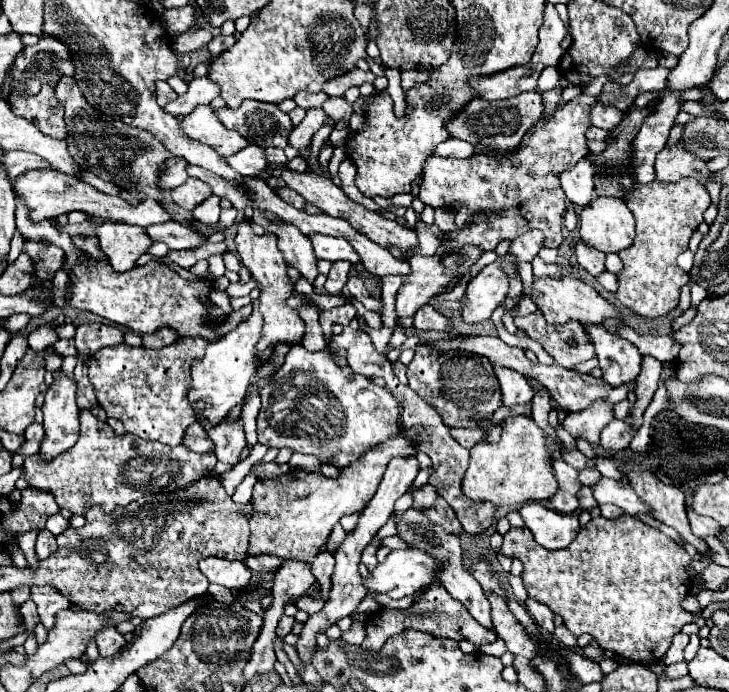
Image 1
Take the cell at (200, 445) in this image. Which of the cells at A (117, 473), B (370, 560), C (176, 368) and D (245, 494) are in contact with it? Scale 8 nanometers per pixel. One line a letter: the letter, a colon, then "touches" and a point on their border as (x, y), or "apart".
A: touches (195, 452)
B: apart
C: touches (186, 429)
D: apart

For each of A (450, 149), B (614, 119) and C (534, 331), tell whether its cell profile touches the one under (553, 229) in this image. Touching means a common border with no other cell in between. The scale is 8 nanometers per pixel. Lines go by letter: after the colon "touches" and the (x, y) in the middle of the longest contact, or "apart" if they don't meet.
A: touches (453, 157)
B: touches (605, 104)
C: apart

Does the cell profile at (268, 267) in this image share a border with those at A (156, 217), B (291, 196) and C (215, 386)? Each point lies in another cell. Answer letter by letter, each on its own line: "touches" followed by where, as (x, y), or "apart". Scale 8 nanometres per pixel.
A: apart
B: apart
C: touches (261, 329)

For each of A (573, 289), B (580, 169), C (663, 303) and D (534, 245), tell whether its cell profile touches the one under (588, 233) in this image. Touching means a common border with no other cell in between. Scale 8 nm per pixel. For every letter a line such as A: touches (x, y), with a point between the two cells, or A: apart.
A: apart
B: touches (590, 202)
C: touches (634, 226)
D: apart

